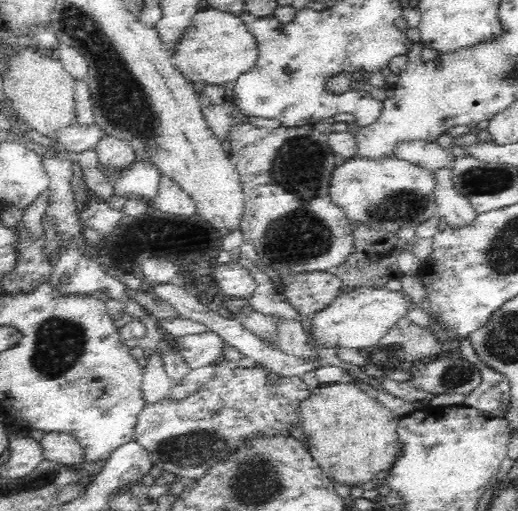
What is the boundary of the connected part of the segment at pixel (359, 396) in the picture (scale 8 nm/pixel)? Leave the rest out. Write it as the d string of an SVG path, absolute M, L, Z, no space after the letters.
M352 383L321 384L312 389L310 396L299 402L297 417L306 436L306 446L320 468L338 484L361 486L364 482L376 480L382 470L390 468L399 445L396 427L400 417L382 405L375 395L363 391Z

